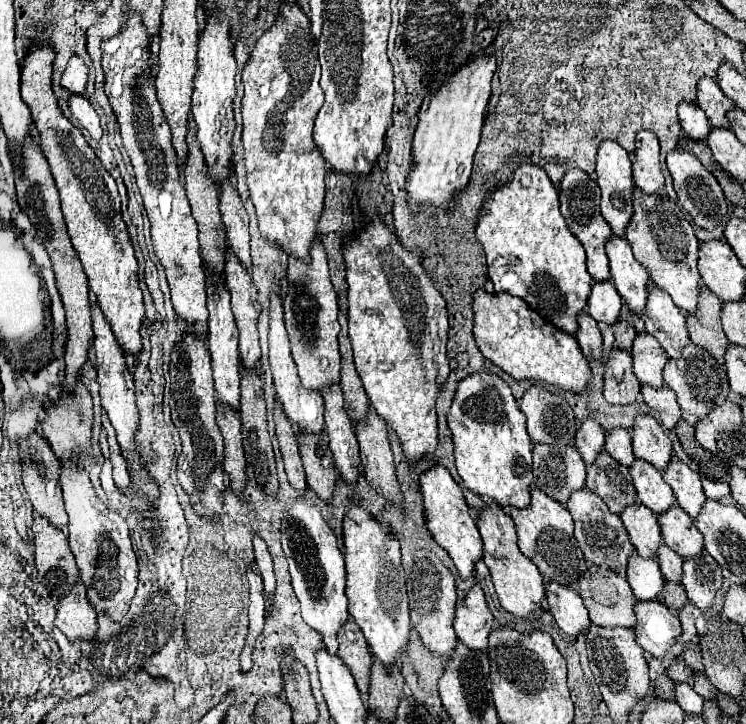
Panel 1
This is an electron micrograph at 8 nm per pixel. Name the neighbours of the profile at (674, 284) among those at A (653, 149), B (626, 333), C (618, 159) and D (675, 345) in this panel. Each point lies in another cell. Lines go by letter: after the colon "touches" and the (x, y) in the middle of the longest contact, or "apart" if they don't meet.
A: touches (648, 192)
B: apart
C: touches (632, 211)
D: touches (668, 295)

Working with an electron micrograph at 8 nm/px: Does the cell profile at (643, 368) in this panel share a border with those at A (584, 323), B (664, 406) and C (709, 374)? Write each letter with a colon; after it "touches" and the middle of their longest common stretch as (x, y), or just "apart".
A: apart
B: touches (652, 386)
C: touches (662, 370)

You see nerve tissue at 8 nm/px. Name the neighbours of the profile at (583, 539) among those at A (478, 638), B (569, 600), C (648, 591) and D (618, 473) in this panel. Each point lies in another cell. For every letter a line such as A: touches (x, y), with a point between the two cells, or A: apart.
A: apart
B: apart
C: touches (626, 563)
D: touches (601, 500)

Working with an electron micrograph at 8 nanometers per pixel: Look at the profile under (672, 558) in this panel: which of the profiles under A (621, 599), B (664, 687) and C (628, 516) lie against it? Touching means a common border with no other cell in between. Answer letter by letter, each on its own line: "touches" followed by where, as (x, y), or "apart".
A: apart
B: apart
C: touches (656, 549)

